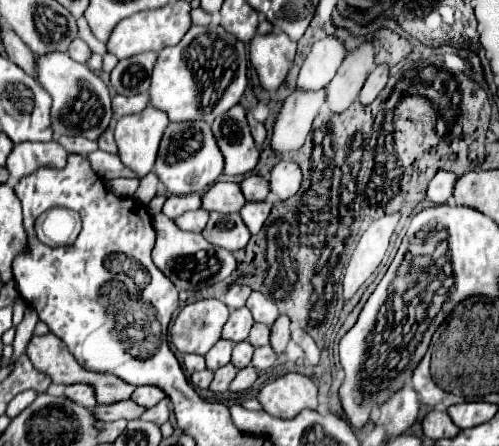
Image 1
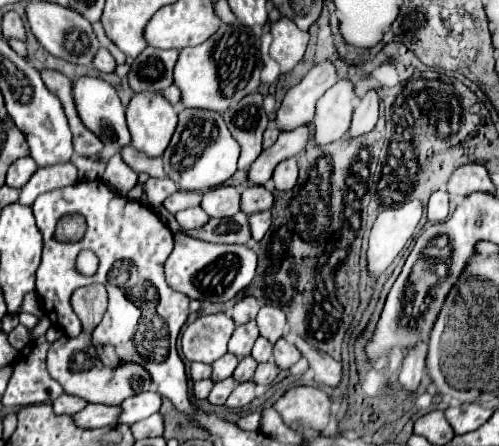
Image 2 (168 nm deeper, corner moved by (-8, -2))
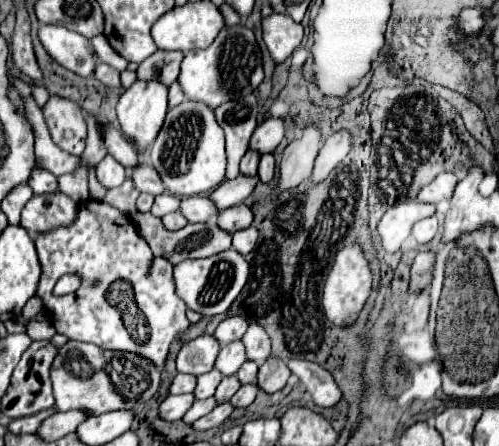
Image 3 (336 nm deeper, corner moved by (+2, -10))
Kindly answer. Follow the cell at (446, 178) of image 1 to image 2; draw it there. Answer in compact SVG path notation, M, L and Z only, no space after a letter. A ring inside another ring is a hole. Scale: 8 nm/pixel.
M437 190L427 204L427 220L431 224L443 222L447 218L447 212L449 212L449 194L445 190Z

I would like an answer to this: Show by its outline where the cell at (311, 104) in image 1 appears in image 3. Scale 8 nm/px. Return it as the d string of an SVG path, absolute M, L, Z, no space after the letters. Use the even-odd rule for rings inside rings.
M239 174L233 180L225 180L209 198L217 204L219 210L231 208L241 204L257 186L259 176L247 176L247 174Z

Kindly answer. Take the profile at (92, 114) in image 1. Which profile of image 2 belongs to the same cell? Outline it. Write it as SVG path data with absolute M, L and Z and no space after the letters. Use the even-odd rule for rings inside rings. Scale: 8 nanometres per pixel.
M83 76L73 86L73 98L75 98L75 104L77 104L79 118L83 120L83 124L93 134L97 134L97 138L103 144L113 146L115 150L131 144L131 134L129 134L129 128L127 128L127 122L125 122L125 108L123 108L121 100L119 100L119 96L117 96L117 92L111 84L99 80L99 78Z

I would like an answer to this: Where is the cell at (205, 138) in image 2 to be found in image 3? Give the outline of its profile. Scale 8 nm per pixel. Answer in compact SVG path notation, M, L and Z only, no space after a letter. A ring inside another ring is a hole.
M183 100L167 112L165 124L151 146L151 162L159 172L169 194L189 198L215 190L225 178L225 136L217 124L213 110L205 104Z

